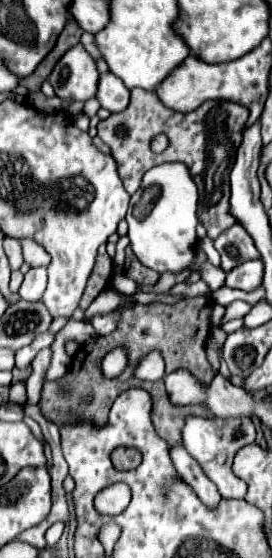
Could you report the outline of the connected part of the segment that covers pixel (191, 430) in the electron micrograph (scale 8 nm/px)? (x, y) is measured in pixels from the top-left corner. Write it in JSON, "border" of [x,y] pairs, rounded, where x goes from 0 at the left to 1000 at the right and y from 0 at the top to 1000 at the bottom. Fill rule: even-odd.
{"border":[[[695,746],[688,756],[680,756],[680,767],[673,767],[673,799],[680,799],[680,806],[732,828],[732,835],[746,839],[761,857],[776,864],[790,864],[790,871],[798,871],[798,878],[820,892],[886,892],[886,889],[901,889],[908,871],[857,849],[849,832],[857,832],[857,817],[871,814],[871,806],[923,796],[923,792],[938,792],[938,763],[915,749],[761,753],[761,749]]]}

